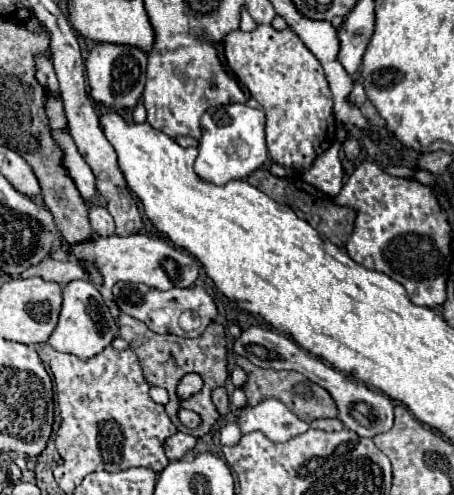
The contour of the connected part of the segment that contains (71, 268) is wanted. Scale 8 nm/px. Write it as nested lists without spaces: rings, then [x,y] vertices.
[[[44,259],[36,267],[28,267],[28,271],[22,273],[22,277],[42,277],[46,281],[56,281],[58,285],[66,285],[74,279],[92,279],[78,261],[54,261],[54,259]]]

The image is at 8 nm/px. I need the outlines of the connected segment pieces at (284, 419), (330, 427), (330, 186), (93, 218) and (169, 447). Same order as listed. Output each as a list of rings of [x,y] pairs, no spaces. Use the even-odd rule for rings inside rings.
[[[270,397],[260,401],[258,405],[246,405],[238,409],[238,427],[242,433],[262,431],[270,441],[282,443],[296,435],[308,431],[308,423],[296,417],[282,401]]]
[[[314,419],[310,423],[314,429],[324,429],[324,431],[342,431],[344,423],[340,423],[340,419]]]
[[[334,143],[304,173],[304,181],[308,181],[310,185],[314,185],[316,189],[324,191],[330,197],[336,197],[342,189],[344,171],[342,171],[342,165],[340,165],[340,159],[338,159],[338,151],[340,151],[340,143]]]
[[[92,205],[88,213],[90,225],[96,231],[96,235],[112,235],[114,233],[114,219],[102,205]]]
[[[176,433],[172,437],[166,439],[164,443],[164,451],[166,451],[166,457],[172,461],[172,459],[180,459],[184,457],[184,453],[188,449],[192,449],[196,445],[196,439],[192,435],[182,435],[182,433]]]

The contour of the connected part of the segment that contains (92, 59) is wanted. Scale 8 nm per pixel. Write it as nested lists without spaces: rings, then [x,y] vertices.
[[[100,43],[90,51],[90,57],[86,59],[86,75],[92,101],[102,105],[106,111],[136,107],[146,83],[146,53],[128,45]]]

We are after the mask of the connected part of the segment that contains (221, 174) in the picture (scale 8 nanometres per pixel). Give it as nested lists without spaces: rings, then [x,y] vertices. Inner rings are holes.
[[[228,103],[220,107],[210,107],[202,115],[202,137],[200,137],[200,153],[194,163],[196,173],[216,185],[224,185],[232,179],[244,179],[252,171],[260,169],[268,159],[268,149],[264,141],[264,111],[252,109],[244,103]]]

